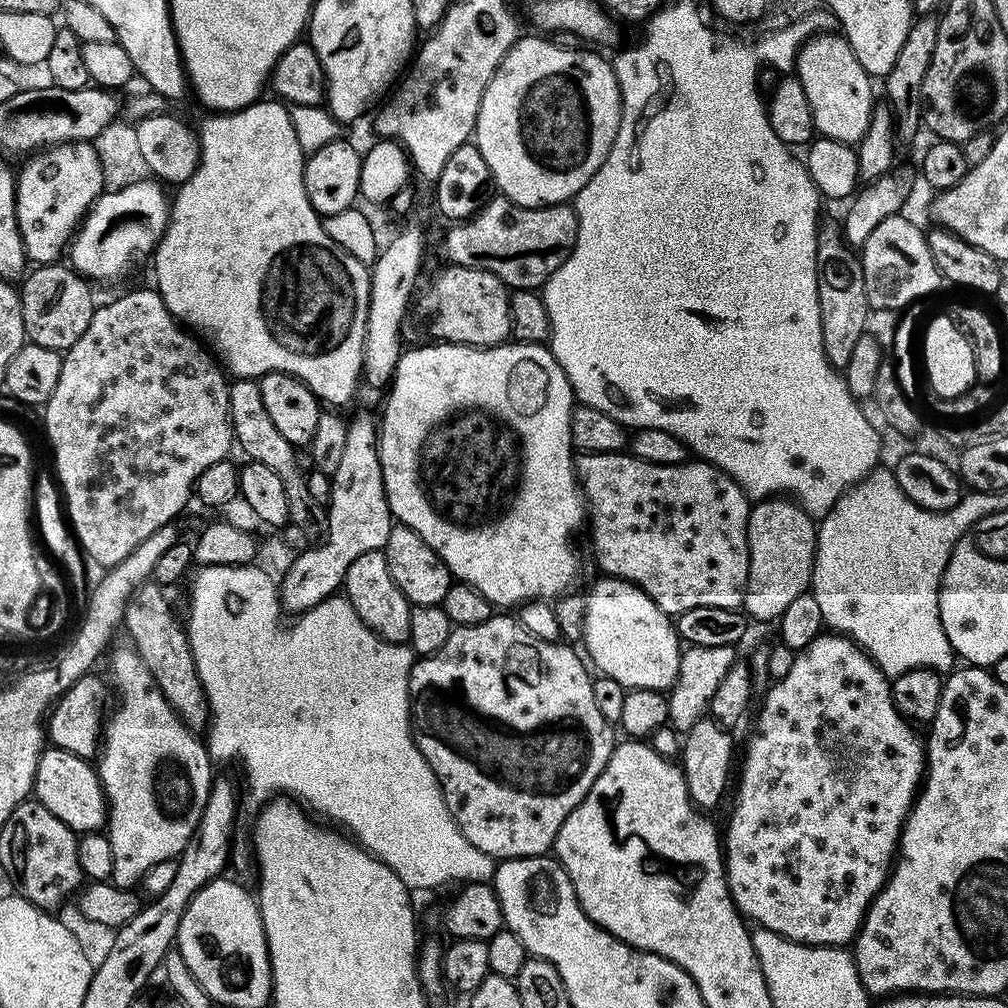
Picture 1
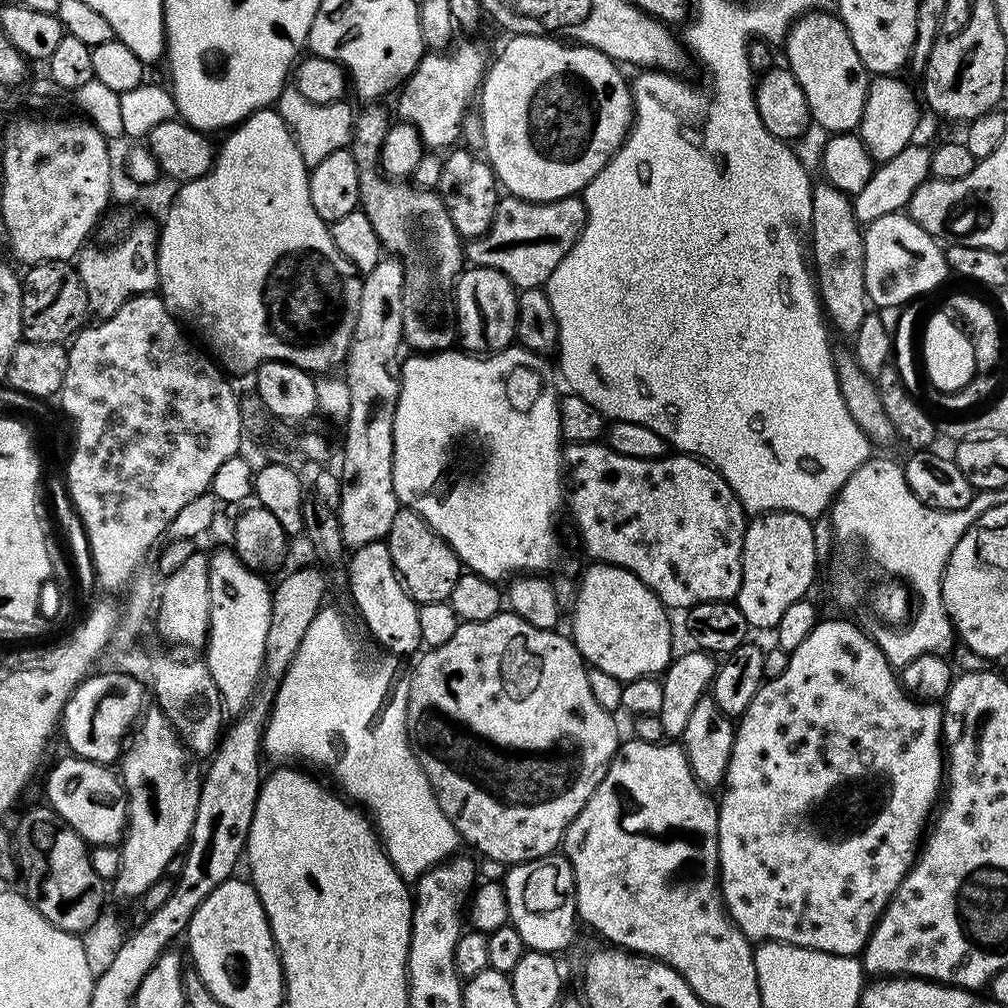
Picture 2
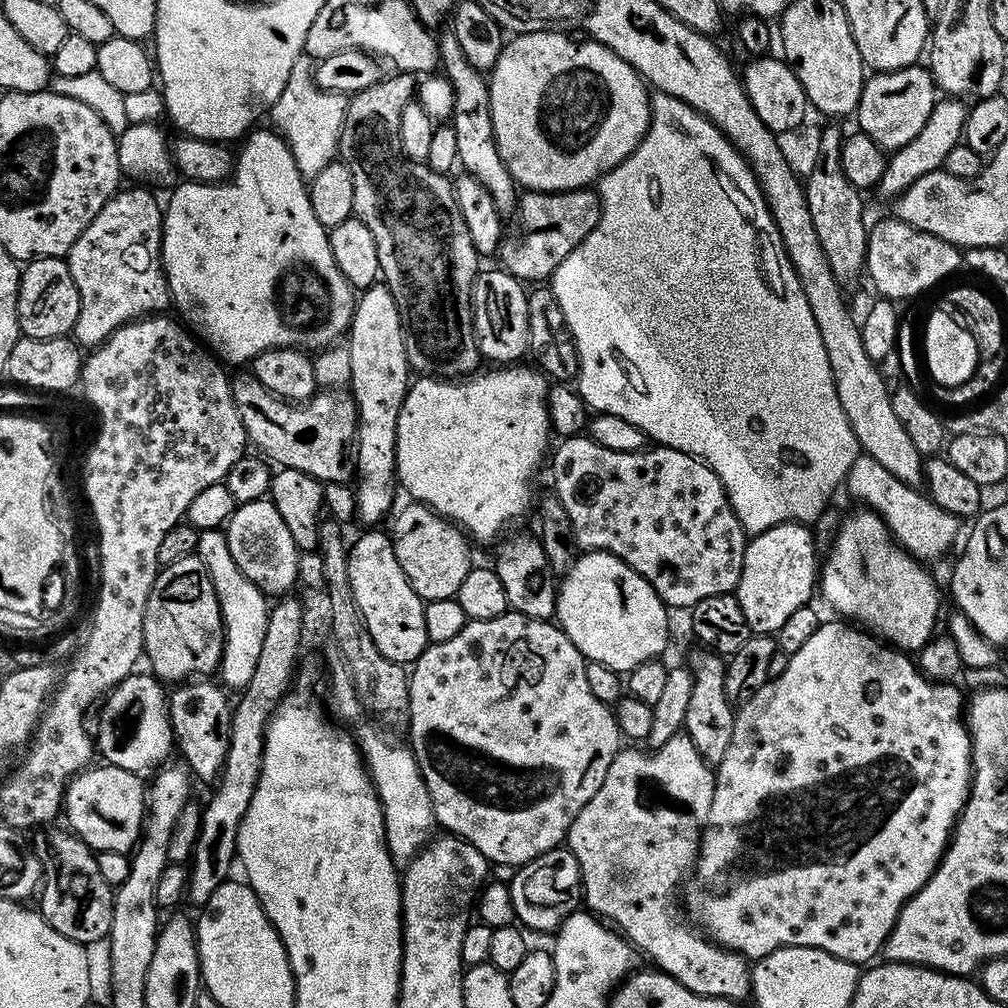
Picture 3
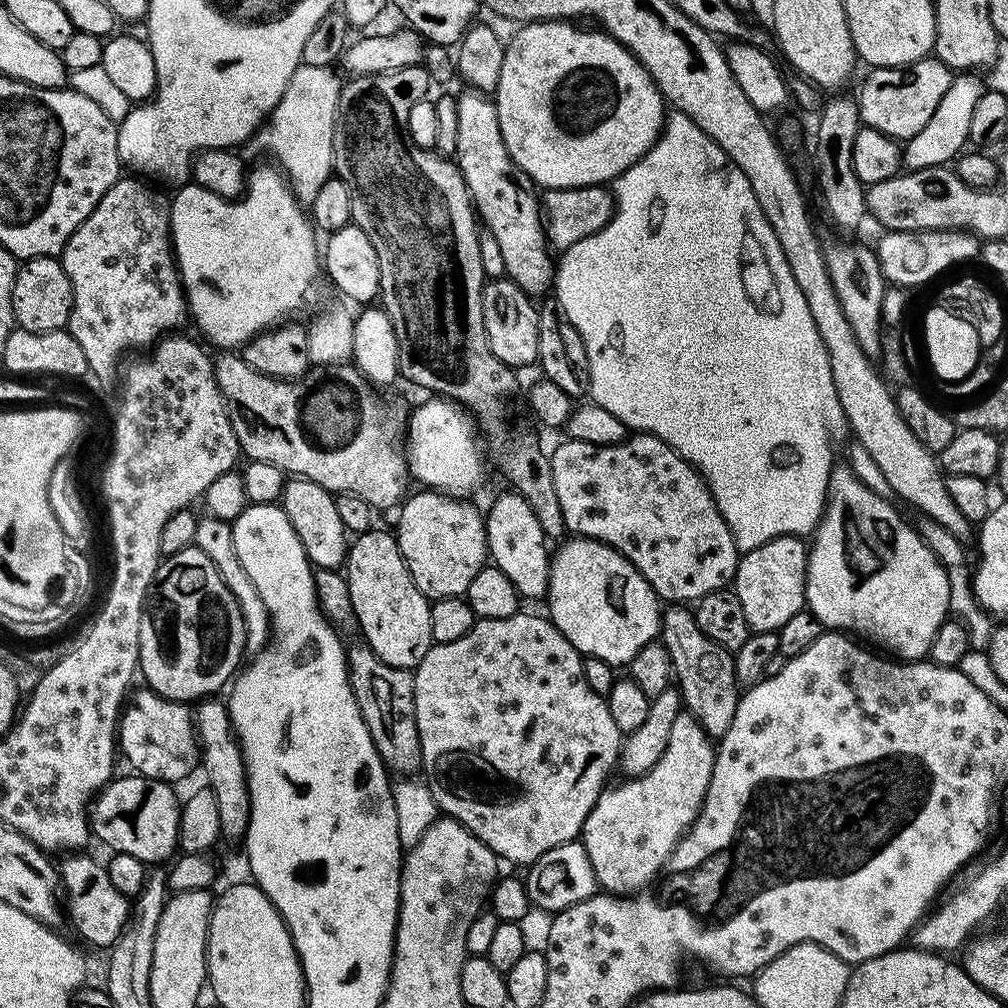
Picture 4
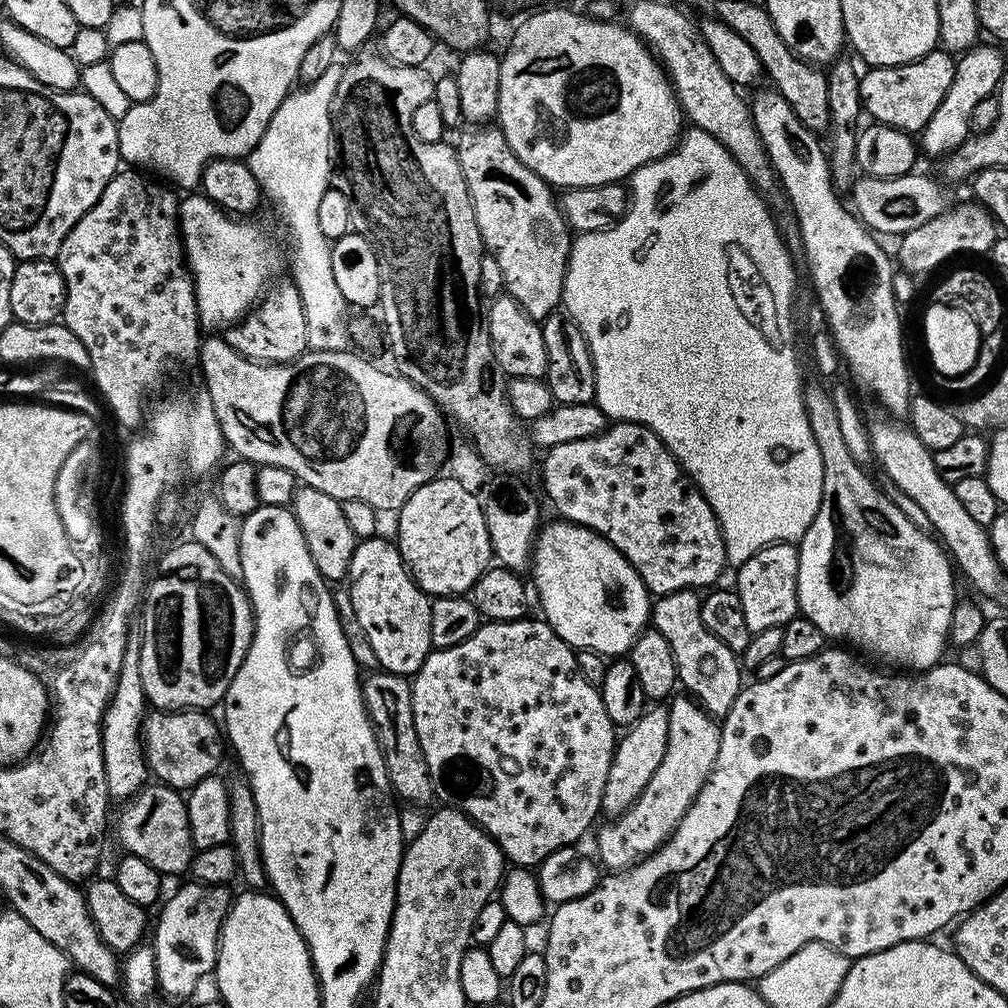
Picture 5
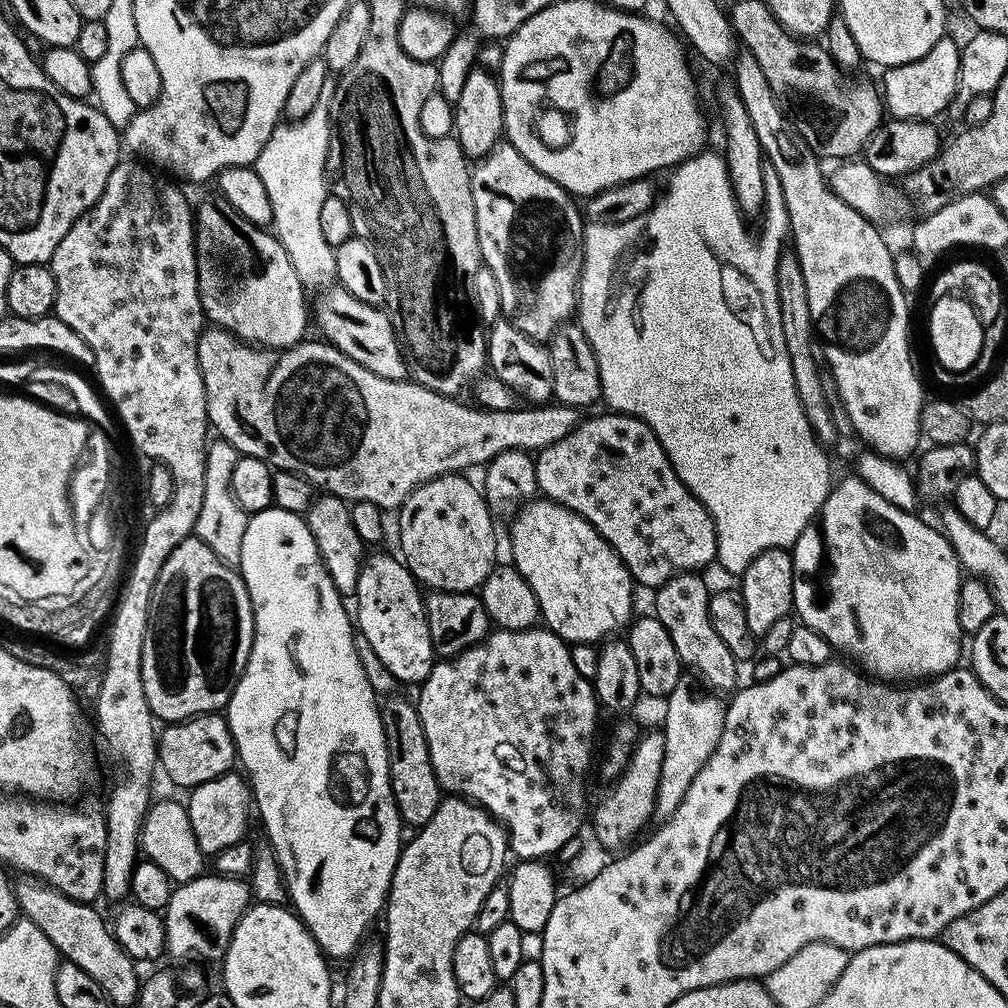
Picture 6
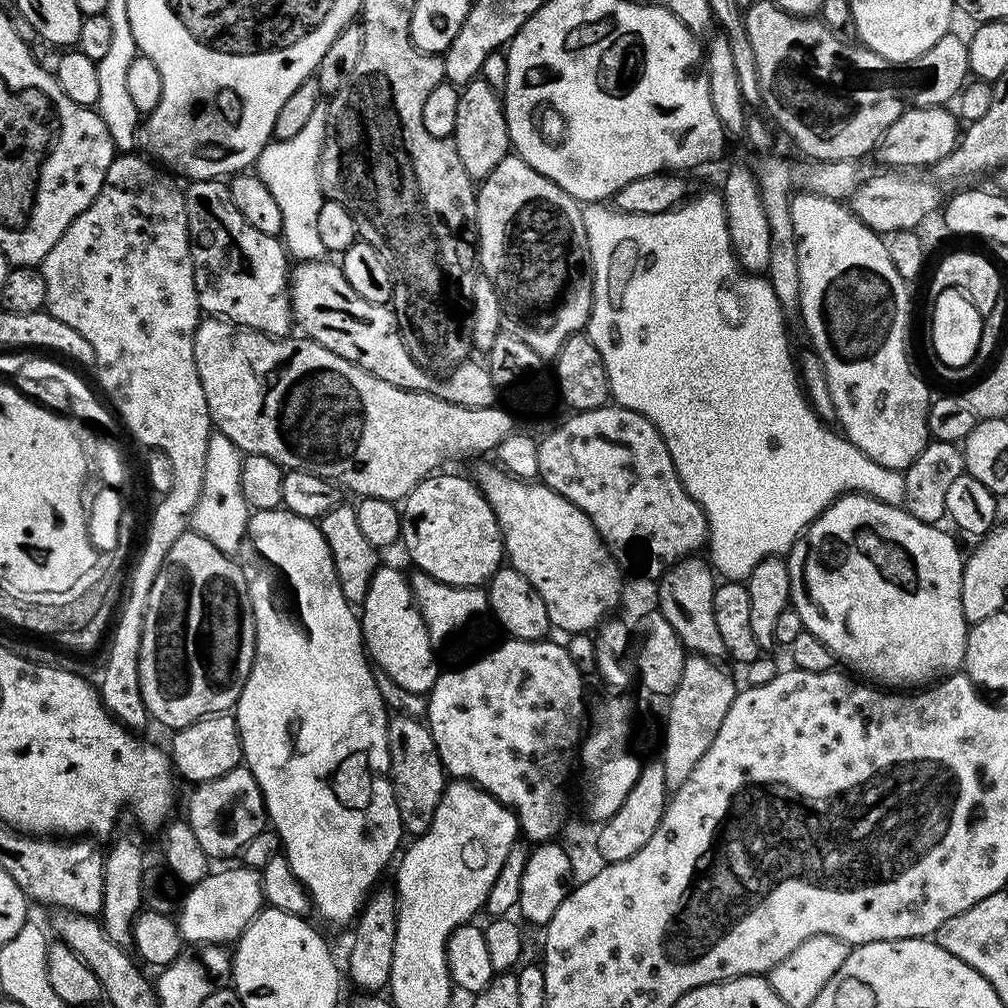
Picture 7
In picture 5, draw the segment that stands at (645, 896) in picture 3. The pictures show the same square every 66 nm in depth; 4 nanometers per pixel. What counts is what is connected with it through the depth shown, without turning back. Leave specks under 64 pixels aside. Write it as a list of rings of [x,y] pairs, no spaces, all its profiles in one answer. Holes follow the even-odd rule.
[[[677,695],[675,700],[676,704],[667,705],[670,738],[662,766],[654,770],[654,778],[646,782],[646,790],[642,790],[639,798],[621,816],[615,817],[614,822],[608,822],[596,836],[596,848],[600,851],[599,863],[603,867],[605,864],[608,870],[627,870],[645,856],[657,852],[670,839],[672,832],[682,822],[686,810],[690,810],[695,802],[696,795],[704,789],[718,758],[720,724],[717,717],[709,714],[687,695]]]

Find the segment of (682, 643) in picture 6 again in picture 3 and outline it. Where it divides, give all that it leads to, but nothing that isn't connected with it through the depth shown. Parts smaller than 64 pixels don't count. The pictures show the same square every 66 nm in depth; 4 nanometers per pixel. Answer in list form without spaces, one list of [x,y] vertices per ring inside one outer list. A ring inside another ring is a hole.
[[[696,646],[686,661],[686,667],[692,673],[692,689],[683,731],[694,742],[694,748],[698,750],[698,754],[702,754],[709,766],[718,765],[722,758],[726,758],[730,737],[734,734],[736,708],[730,702],[730,698],[726,698],[725,663],[725,657],[718,656],[703,646]]]

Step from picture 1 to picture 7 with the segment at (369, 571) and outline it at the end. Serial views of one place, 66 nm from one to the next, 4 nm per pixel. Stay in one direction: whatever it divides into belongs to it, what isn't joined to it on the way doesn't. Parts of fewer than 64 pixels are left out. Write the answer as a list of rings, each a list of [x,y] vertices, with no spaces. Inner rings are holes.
[[[377,567],[370,578],[362,611],[358,619],[371,663],[381,673],[384,671],[402,691],[427,694],[440,676],[442,668],[436,665],[438,653],[432,647],[422,614],[416,609],[409,577],[403,576],[396,568]]]

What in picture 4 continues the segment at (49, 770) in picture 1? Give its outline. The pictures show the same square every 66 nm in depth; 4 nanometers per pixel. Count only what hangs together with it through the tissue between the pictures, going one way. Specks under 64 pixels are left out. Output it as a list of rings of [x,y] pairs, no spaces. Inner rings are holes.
[[[139,774],[117,775],[108,781],[108,785],[101,792],[97,792],[90,805],[90,832],[112,848],[113,853],[121,852],[130,854],[134,858],[143,860],[145,865],[160,864],[163,860],[171,861],[177,855],[180,843],[180,810],[181,797],[176,797],[176,792],[167,780],[147,780]]]

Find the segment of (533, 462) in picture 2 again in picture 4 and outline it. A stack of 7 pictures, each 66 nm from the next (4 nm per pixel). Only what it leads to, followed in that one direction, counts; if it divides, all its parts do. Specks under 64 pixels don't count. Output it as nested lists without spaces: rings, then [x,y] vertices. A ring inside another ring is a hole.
[[[428,398],[413,412],[411,409],[406,420],[406,455],[411,479],[428,490],[467,497],[480,476],[480,444],[476,441],[475,426],[473,417],[455,400]]]

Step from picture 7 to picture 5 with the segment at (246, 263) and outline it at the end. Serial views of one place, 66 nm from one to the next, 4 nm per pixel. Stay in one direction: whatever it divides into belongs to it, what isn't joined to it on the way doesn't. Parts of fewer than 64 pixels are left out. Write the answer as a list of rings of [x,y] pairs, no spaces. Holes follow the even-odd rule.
[[[292,282],[286,284],[273,283],[260,297],[258,303],[243,318],[237,320],[223,333],[223,340],[231,348],[238,350],[247,360],[253,360],[259,364],[289,364],[297,360],[303,352],[309,351],[306,338],[306,315],[303,314],[302,298],[299,290]]]

